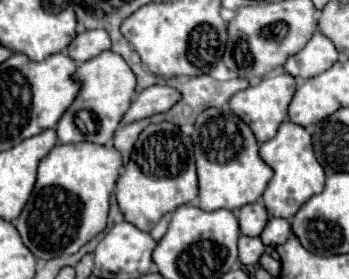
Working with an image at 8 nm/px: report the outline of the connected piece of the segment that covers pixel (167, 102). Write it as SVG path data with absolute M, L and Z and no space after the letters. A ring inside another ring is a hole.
M149 86L131 102L129 110L125 112L121 124L131 124L135 120L143 120L161 112L167 112L179 100L179 92L169 86Z

